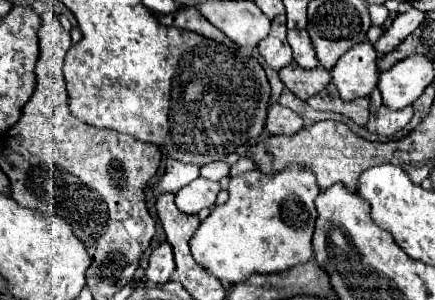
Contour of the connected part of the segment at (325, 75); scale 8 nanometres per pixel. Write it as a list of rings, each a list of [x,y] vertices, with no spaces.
[[[295,61],[289,63],[287,67],[283,67],[279,71],[279,77],[285,83],[285,87],[289,91],[293,91],[299,99],[313,97],[315,93],[325,89],[331,81],[331,73],[327,69],[323,69],[321,65],[313,67],[313,69],[301,69],[299,65],[295,65]]]

